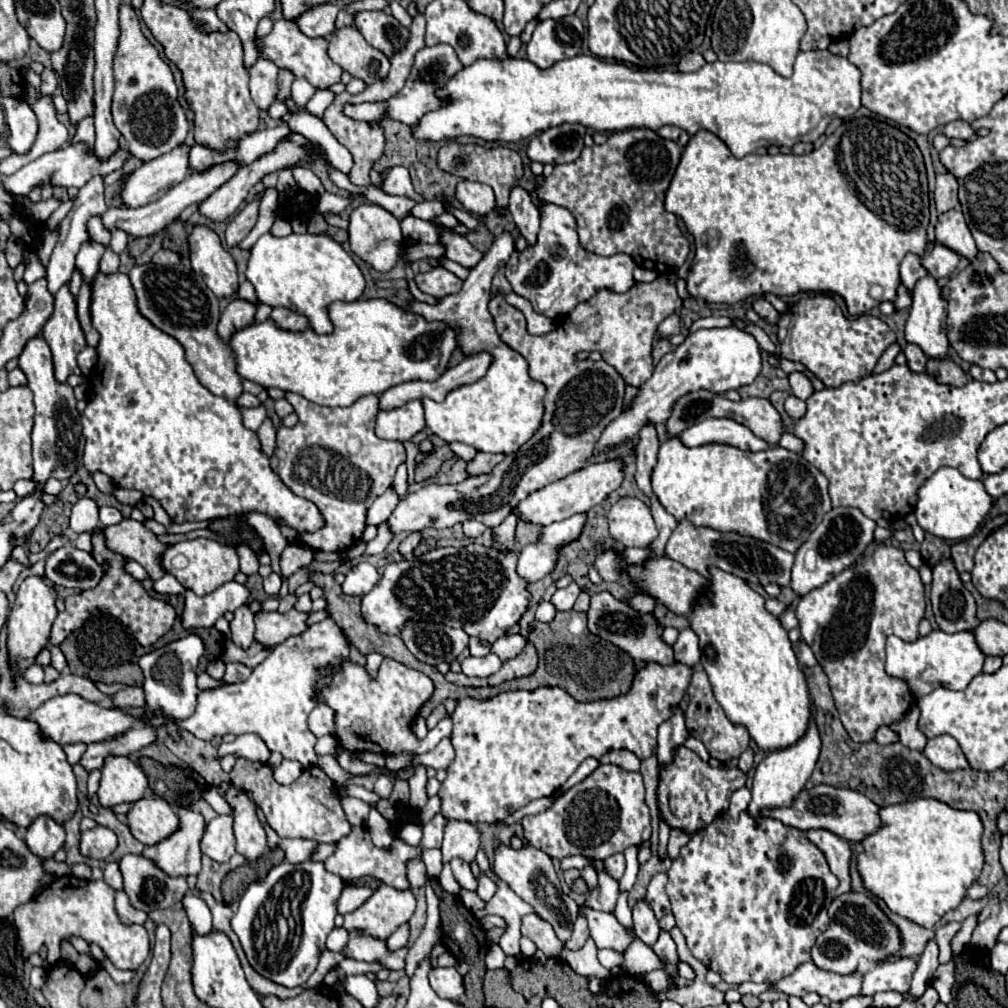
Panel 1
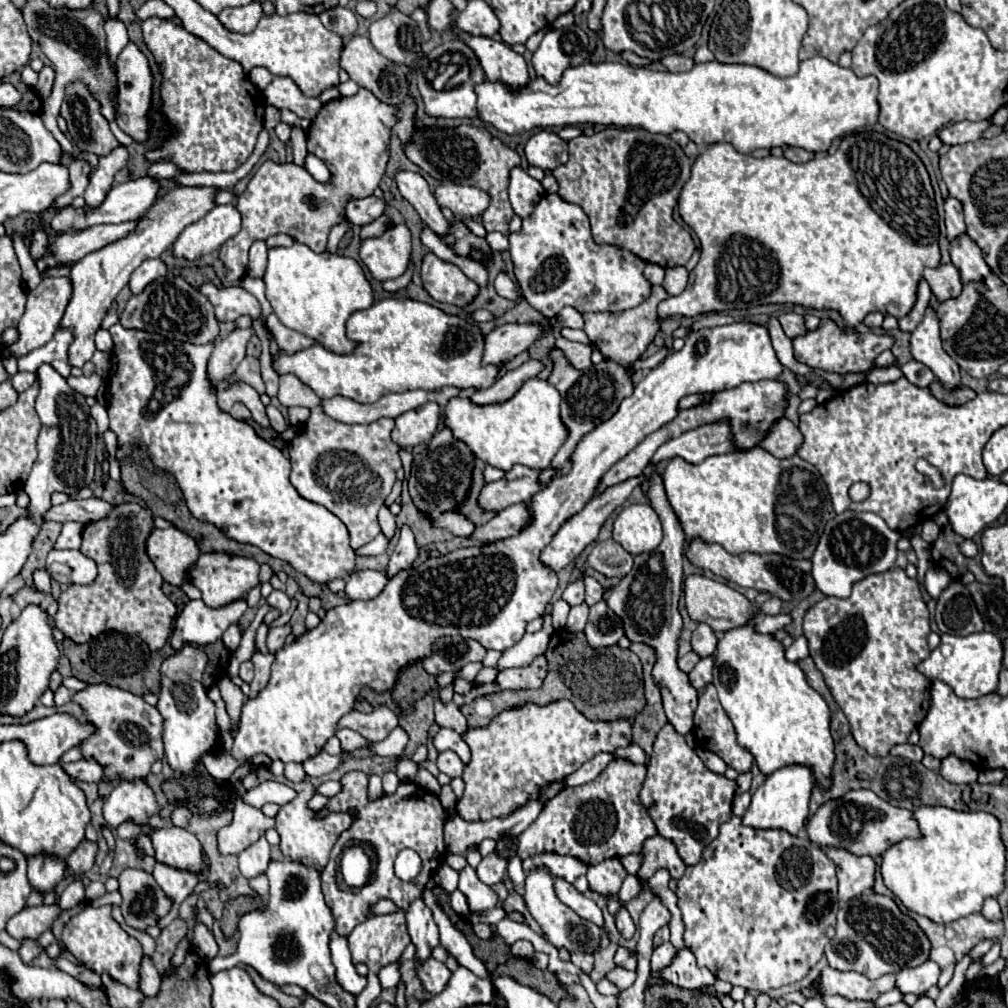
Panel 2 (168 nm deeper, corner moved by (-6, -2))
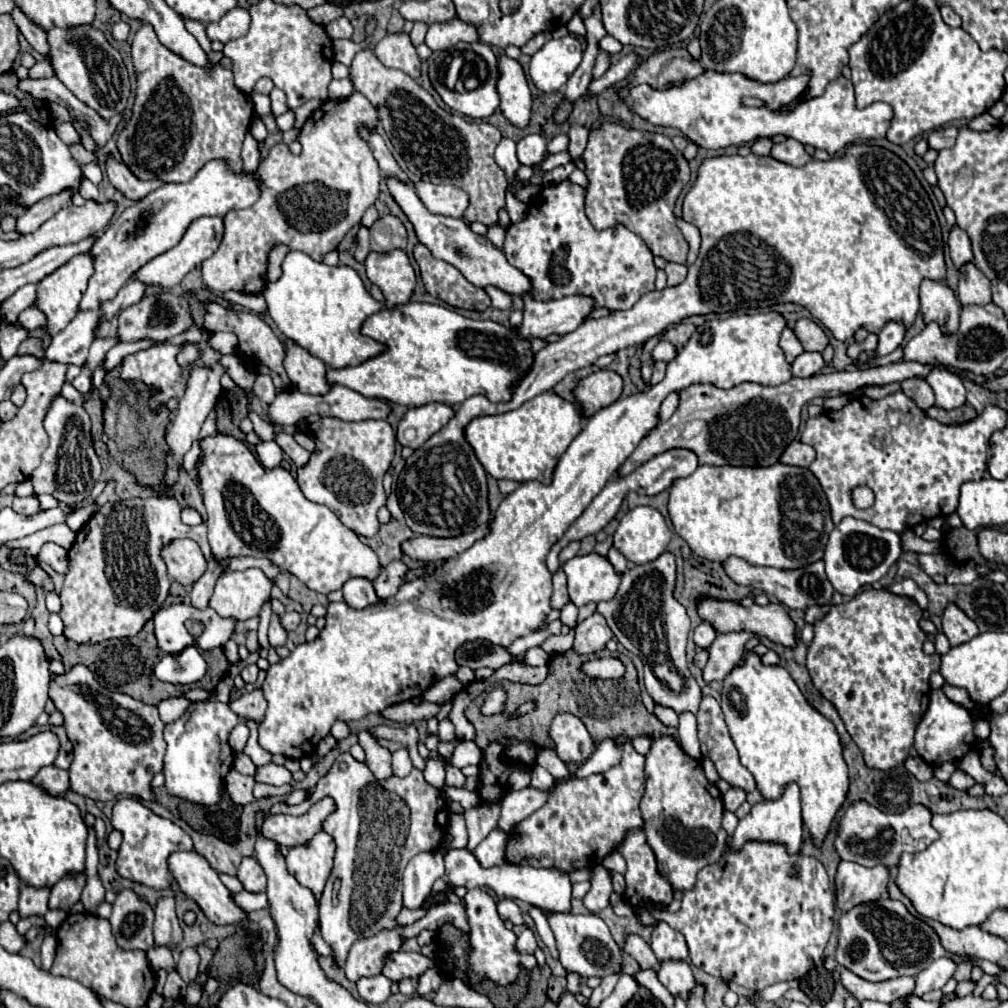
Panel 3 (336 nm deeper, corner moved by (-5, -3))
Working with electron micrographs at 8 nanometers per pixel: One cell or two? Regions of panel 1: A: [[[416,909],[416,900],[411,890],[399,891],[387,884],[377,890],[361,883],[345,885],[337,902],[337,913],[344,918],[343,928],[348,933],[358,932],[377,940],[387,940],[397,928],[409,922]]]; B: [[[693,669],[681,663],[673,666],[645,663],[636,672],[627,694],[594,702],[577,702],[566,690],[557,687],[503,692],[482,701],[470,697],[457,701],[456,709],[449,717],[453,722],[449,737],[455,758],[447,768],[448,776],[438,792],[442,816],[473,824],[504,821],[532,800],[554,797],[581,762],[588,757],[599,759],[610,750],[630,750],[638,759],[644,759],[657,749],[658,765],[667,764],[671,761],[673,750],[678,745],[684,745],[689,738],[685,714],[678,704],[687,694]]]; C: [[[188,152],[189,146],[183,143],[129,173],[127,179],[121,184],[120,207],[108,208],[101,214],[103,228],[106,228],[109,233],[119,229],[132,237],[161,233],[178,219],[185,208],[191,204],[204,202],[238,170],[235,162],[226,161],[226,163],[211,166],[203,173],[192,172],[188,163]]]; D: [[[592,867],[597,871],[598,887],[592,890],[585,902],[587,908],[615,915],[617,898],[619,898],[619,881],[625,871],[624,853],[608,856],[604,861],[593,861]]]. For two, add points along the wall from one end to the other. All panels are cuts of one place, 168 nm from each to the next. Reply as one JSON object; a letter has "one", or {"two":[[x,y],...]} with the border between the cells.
{"A":{"two":[[375,891],[356,909],[349,911],[343,916]]},"B":{"two":[[677,705],[671,709],[669,716],[657,728],[656,748]]},"C":{"two":[[192,172],[153,201],[139,207],[120,207]]},"D":{"two":[[603,861],[601,869],[618,881]]}}

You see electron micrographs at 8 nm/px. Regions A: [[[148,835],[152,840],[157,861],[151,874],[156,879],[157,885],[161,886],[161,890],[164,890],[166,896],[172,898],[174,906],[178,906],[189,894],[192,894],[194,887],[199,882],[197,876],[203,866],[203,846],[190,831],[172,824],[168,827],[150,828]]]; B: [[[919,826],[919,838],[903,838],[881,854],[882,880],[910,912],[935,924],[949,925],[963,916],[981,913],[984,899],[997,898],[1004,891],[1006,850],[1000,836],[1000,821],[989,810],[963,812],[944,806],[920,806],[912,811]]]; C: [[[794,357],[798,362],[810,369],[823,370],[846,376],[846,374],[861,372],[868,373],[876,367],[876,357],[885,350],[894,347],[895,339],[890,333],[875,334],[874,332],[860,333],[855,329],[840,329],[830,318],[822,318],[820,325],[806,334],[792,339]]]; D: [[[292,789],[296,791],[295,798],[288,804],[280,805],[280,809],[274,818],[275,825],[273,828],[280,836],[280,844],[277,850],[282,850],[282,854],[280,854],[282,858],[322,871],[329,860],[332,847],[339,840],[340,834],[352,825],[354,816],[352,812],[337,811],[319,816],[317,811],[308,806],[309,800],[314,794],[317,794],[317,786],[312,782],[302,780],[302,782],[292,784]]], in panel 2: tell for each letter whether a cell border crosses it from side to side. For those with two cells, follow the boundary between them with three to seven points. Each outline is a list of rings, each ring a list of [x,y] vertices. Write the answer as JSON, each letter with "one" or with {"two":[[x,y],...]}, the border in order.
{"A":{"two":[[157,862],[162,861],[165,864],[187,869],[197,874]]},"B":"one","C":"one","D":"one"}

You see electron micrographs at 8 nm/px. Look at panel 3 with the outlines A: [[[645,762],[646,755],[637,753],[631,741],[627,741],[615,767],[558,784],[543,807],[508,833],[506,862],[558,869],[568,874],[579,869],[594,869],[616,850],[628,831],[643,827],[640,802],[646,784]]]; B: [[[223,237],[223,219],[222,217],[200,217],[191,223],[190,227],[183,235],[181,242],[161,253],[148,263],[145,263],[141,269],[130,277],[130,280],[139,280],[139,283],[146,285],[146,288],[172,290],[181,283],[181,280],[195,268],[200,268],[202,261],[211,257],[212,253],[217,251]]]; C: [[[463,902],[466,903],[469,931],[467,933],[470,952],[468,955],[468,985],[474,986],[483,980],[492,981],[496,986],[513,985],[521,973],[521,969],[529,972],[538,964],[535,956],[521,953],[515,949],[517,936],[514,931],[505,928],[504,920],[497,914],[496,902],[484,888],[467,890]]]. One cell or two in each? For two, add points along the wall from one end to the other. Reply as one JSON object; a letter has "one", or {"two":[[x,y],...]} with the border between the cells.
{"A":"one","B":"one","C":"one"}

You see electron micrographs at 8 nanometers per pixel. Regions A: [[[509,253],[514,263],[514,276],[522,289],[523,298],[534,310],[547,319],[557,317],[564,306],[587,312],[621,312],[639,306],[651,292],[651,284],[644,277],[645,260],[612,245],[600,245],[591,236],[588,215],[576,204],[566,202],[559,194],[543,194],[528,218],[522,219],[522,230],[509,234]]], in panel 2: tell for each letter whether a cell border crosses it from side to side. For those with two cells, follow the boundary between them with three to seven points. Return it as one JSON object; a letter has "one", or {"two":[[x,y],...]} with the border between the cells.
{"A":"one"}

